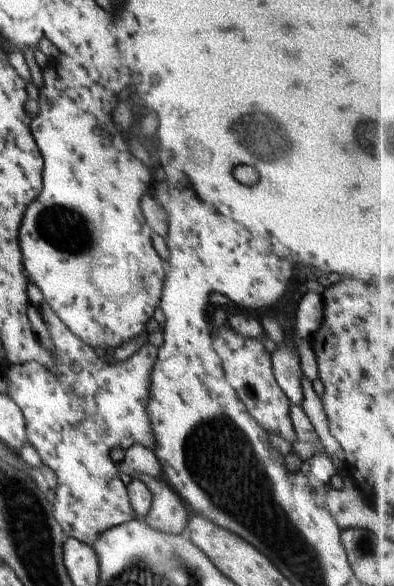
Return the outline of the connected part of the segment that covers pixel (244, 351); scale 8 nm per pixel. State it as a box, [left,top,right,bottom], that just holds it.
[211,325,297,445]

